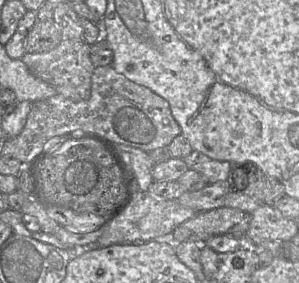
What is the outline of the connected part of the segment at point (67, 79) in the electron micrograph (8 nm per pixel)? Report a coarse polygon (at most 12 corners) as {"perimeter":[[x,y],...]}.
{"perimeter":[[62,39],[20,60],[73,101],[90,97],[95,69],[86,42]]}

